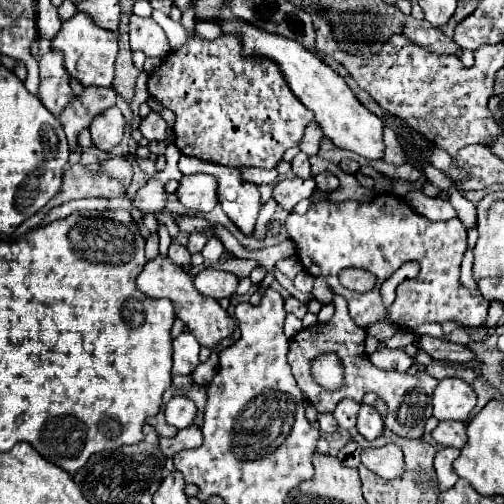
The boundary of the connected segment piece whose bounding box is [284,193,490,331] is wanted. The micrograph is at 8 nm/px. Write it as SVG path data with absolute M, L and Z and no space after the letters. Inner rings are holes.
M378 193L366 203L318 201L304 215L290 213L284 225L290 233L290 239L296 243L296 255L306 273L324 277L330 289L348 301L350 317L360 327L388 321L400 329L414 331L416 327L434 321L456 321L464 327L480 327L486 321L490 301L486 301L478 291L468 293L468 289L458 281L460 263L466 251L466 227L458 217L448 221L430 221L422 215L416 215L394 193ZM404 261L418 261L420 273L416 279L402 281L396 289L396 301L390 307L384 307L380 285ZM344 267L360 267L374 273L376 287L366 293L348 291L338 281L338 271Z

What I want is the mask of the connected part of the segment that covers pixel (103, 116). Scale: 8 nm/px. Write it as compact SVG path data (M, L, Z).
M118 107L106 109L98 117L94 117L94 121L90 123L90 133L92 133L94 145L102 151L114 149L122 141L124 127L126 127L126 119L124 119L122 111Z

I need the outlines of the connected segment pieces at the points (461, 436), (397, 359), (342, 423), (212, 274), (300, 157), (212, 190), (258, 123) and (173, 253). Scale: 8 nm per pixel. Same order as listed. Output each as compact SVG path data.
M440 421L438 427L432 431L432 437L440 445L460 449L466 443L466 425L462 421Z
M380 347L376 353L372 353L370 361L380 369L392 371L408 371L412 365L412 357L408 357L404 349L388 349L388 347Z
M342 399L336 409L334 409L334 419L338 423L340 431L350 431L356 425L356 415L358 415L360 403L352 401L352 399Z
M206 267L194 277L194 285L202 295L222 299L222 297L232 297L236 293L238 277L222 269Z
M298 153L294 159L292 159L292 173L296 177L310 177L310 163L308 163L308 155L306 153Z
M206 173L182 177L176 195L182 201L182 205L192 211L206 213L218 205L216 181L214 181L214 177L206 177Z
M198 35L184 43L174 53L168 53L148 79L148 93L174 111L174 143L182 155L228 167L260 167L272 169L290 147L298 147L306 125L314 113L306 109L286 85L280 69L264 57L242 57L236 37L222 35L216 41L204 41Z
M172 243L170 249L168 249L168 257L170 257L172 263L178 265L178 267L190 263L190 251L188 251L186 247L182 247L182 245L174 245L174 243Z

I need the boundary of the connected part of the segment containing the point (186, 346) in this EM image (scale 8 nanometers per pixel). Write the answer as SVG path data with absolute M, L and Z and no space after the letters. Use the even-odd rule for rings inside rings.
M184 331L182 335L178 335L172 343L174 349L174 367L172 367L172 375L190 375L198 361L198 351L200 345L198 341L194 341L194 337L190 335L190 331Z

